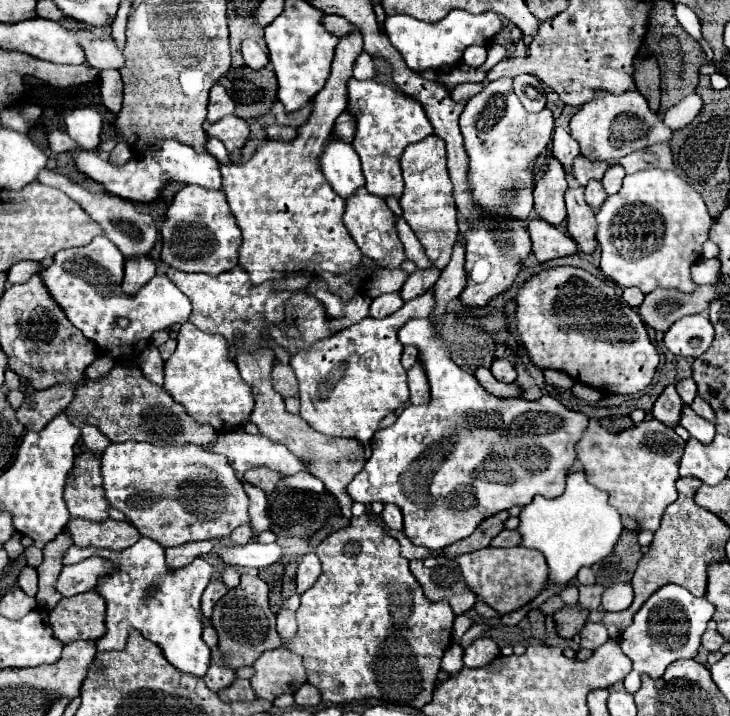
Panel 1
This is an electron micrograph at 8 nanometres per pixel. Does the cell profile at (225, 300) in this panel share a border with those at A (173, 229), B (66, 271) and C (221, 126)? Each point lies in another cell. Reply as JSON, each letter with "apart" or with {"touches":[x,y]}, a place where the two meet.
{"A":{"touches":[203,272]},"B":{"touches":[182,292]},"C":"apart"}

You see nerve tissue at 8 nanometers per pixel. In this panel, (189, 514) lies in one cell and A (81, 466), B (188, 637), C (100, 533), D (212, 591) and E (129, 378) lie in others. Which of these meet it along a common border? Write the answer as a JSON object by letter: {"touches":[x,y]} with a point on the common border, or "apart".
{"A":{"touches":[101,482]},"B":{"touches":[154,541]},"C":{"touches":[134,526]},"D":"apart","E":{"touches":[160,445]}}

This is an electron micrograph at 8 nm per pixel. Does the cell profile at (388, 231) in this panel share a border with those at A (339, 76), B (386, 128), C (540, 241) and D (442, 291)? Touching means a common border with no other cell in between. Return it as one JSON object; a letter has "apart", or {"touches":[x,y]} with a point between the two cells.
{"A":{"touches":[349,231]},"B":{"touches":[373,194]},"C":"apart","D":"apart"}

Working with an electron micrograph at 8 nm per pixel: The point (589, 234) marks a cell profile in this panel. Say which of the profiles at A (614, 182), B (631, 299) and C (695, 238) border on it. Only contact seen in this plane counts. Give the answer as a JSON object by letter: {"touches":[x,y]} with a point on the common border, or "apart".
{"A":"apart","B":"apart","C":{"touches":[596,228]}}

